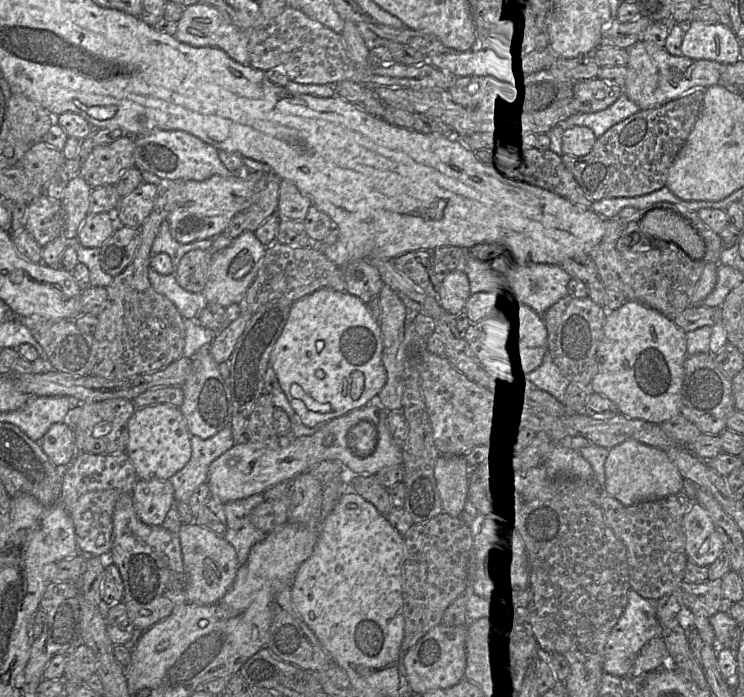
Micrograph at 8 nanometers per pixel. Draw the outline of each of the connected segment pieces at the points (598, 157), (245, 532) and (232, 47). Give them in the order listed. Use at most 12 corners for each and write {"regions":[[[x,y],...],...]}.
{"regions":[[[697,88],[561,159],[590,201],[666,185]],[[262,493],[224,505],[224,538],[240,564],[268,534],[252,522]],[[212,5],[186,7],[174,36],[250,65],[247,36]]]}

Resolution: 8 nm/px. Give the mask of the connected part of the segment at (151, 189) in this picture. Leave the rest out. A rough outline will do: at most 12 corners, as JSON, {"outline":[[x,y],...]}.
{"outline":[[142,182],[120,199],[118,226],[140,229],[159,187]]}

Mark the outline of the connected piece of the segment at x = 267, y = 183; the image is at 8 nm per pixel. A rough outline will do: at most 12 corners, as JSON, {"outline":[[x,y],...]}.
{"outline":[[254,173],[252,204],[238,213],[221,234],[235,240],[255,232],[277,214],[281,179]]}

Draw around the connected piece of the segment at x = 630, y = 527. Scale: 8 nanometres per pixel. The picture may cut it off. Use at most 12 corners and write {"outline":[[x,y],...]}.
{"outline":[[684,491],[626,506],[602,492],[630,585],[658,600],[684,581]]}

